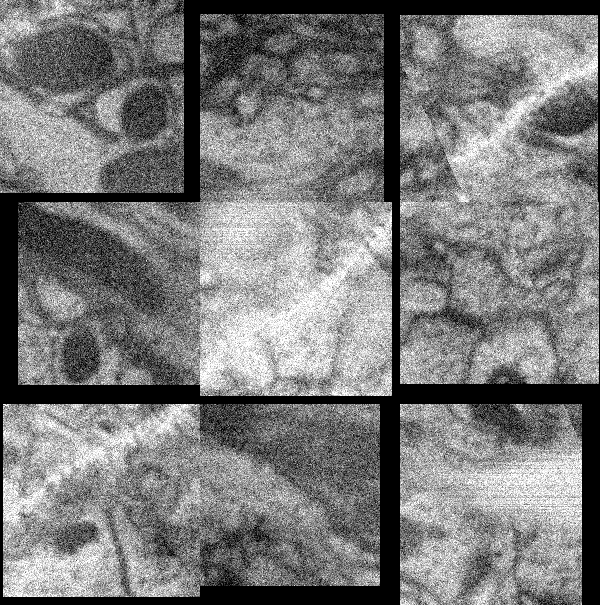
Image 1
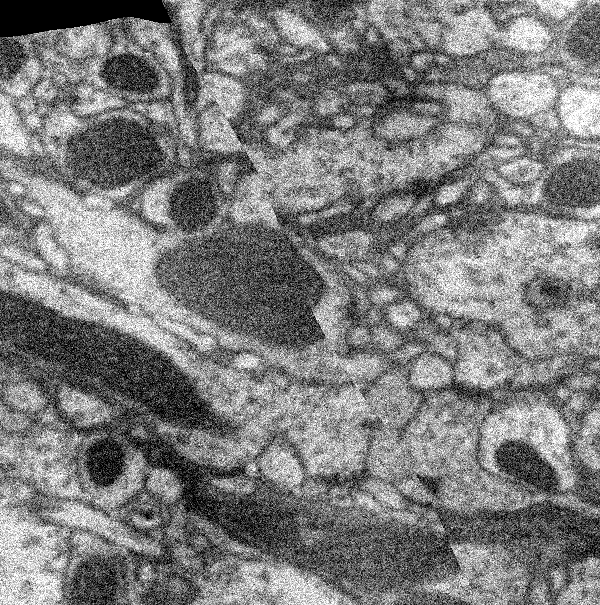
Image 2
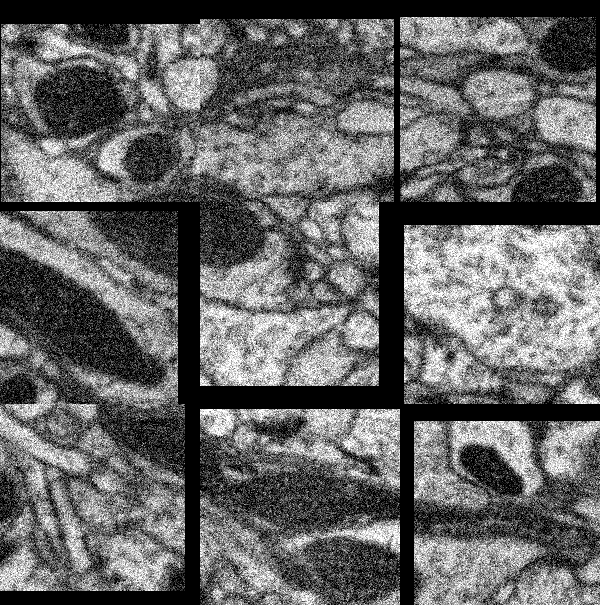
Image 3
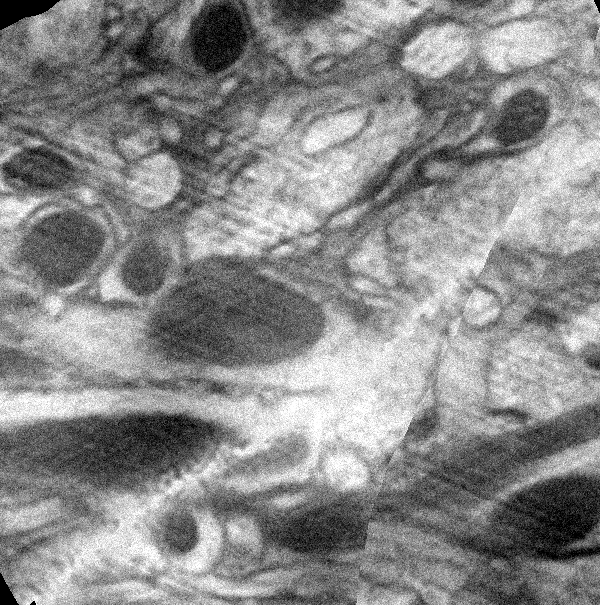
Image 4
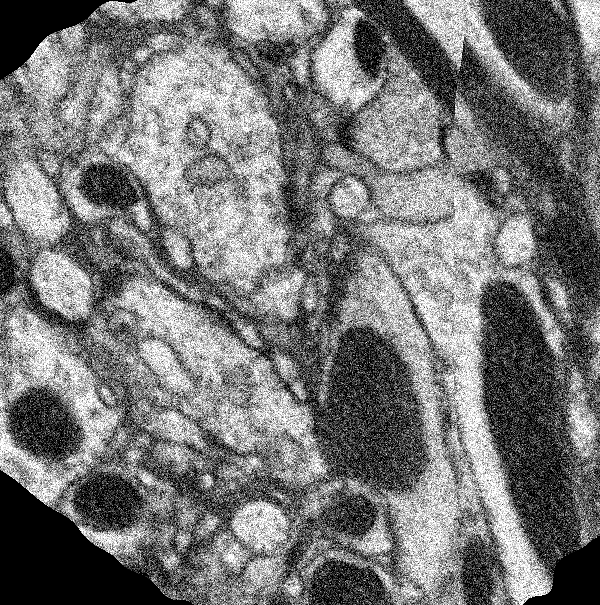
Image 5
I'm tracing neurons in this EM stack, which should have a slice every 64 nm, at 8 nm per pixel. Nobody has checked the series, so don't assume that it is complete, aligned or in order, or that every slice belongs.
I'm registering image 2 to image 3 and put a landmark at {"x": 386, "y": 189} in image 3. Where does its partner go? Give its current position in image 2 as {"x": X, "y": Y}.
{"x": 423, "y": 195}

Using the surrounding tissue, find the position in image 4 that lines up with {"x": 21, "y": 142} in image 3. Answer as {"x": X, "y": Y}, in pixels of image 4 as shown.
{"x": 23, "y": 312}

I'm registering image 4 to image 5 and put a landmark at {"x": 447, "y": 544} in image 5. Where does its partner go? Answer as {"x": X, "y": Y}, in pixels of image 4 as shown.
{"x": 91, "y": 356}

